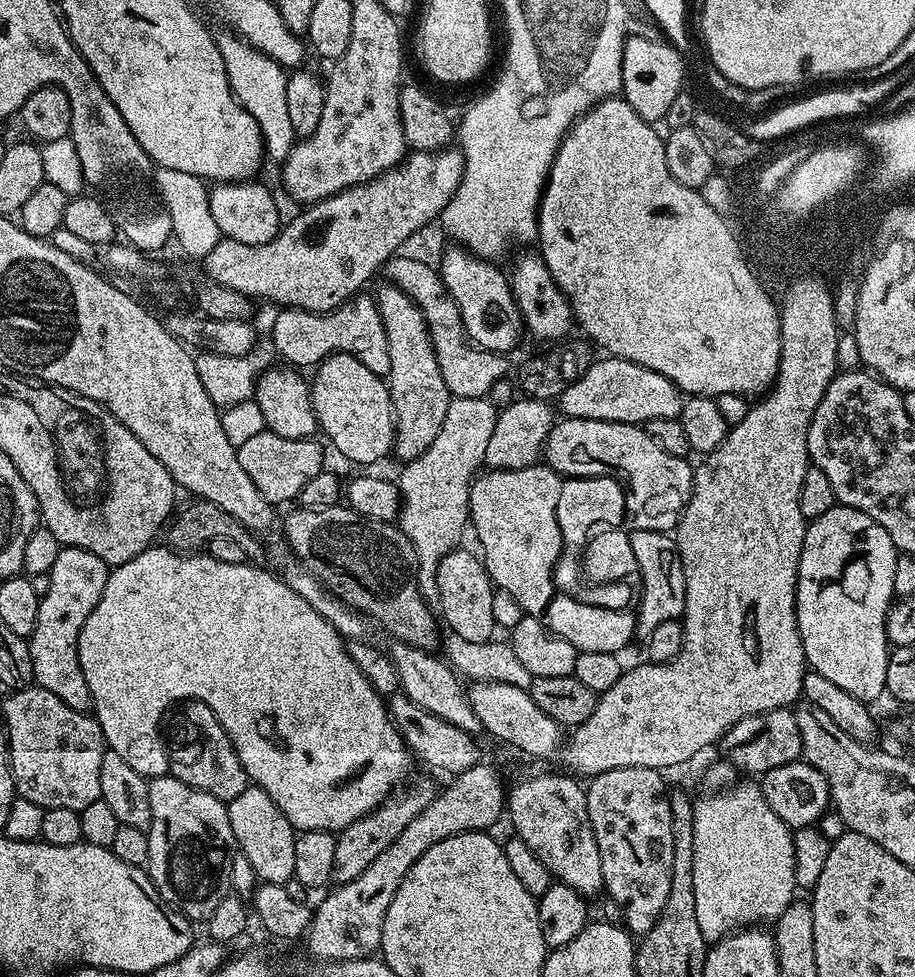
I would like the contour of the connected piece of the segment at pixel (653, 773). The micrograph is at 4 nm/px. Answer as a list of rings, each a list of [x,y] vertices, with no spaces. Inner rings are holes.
[[[619,768],[591,777],[586,784],[588,813],[598,842],[598,854],[602,858],[604,892],[612,896],[624,911],[623,927],[632,934],[651,930],[658,922],[670,893],[671,867],[674,866],[670,788],[664,785],[660,776],[663,775],[655,768]]]

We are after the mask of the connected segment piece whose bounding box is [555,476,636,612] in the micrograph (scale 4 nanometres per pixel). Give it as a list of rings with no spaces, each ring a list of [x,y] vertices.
[[[609,476],[567,477],[558,496],[555,514],[563,536],[559,561],[563,564],[562,568],[565,568],[569,580],[572,581],[570,584],[561,583],[558,588],[559,593],[570,596],[584,605],[594,605],[620,612],[627,611],[636,598],[635,585],[629,579],[613,580],[610,583],[597,585],[587,584],[583,575],[583,552],[589,541],[598,531],[619,529],[623,525],[621,523],[625,523],[627,519],[624,488],[616,479]]]

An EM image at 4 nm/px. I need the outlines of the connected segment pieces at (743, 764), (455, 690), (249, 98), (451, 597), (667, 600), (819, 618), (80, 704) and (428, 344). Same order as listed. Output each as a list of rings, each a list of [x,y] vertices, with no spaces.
[[[791,707],[775,708],[762,714],[754,714],[750,718],[742,718],[742,722],[730,726],[728,733],[720,737],[719,748],[719,755],[731,763],[740,774],[763,774],[799,760],[802,756],[802,734],[798,734],[795,711]]]
[[[399,642],[392,644],[390,655],[392,661],[396,663],[398,678],[404,695],[410,697],[422,710],[430,710],[438,718],[458,726],[462,730],[476,734],[481,731],[478,715],[471,709],[469,693],[462,683],[461,677],[457,675],[451,664],[445,662],[439,655],[432,652],[423,652],[420,648],[415,648],[409,644]]]
[[[235,34],[216,36],[216,45],[226,66],[226,78],[232,87],[232,96],[258,122],[258,130],[264,139],[264,150],[270,161],[283,162],[290,154],[298,137],[294,126],[290,126],[290,113],[286,107],[286,82],[289,73],[274,58],[251,48]]]
[[[460,551],[447,552],[438,566],[438,612],[446,628],[448,623],[447,631],[451,635],[466,638],[466,642],[486,642],[498,632],[494,622],[494,585],[484,569],[483,559],[475,551]]]
[[[635,529],[630,535],[630,546],[634,546],[634,558],[638,569],[639,596],[636,618],[636,636],[647,638],[662,622],[680,620],[684,615],[686,602],[686,578],[682,570],[680,552],[676,549],[676,541],[669,533],[658,530]]]
[[[837,506],[828,511],[827,516],[820,516],[811,521],[804,530],[804,545],[800,547],[800,565],[798,566],[798,578],[796,579],[796,625],[802,638],[804,658],[807,667],[813,672],[822,674],[822,678],[834,682],[834,686],[842,686],[846,694],[854,694],[854,698],[865,702],[873,702],[886,692],[886,666],[890,655],[890,645],[886,634],[886,618],[888,609],[894,603],[894,566],[896,565],[897,550],[890,534],[870,518],[870,514],[862,514],[862,510]]]
[[[61,547],[58,559],[54,561],[54,566],[48,572],[50,586],[47,587],[46,594],[40,598],[38,622],[28,645],[32,655],[32,674],[39,687],[50,690],[50,694],[58,694],[58,698],[62,698],[62,702],[66,702],[66,706],[70,706],[70,710],[92,712],[92,695],[90,686],[86,686],[86,674],[82,674],[80,655],[78,654],[78,638],[86,618],[90,618],[94,606],[98,606],[98,598],[102,598],[102,590],[106,590],[109,571],[110,565],[102,562],[102,558],[98,558],[98,554],[90,554],[90,550]]]
[[[388,282],[384,286],[374,297],[389,339],[390,371],[386,383],[396,416],[394,456],[400,462],[407,462],[422,455],[430,442],[438,438],[438,430],[442,430],[442,422],[446,422],[450,395],[442,380],[423,309],[395,285]]]

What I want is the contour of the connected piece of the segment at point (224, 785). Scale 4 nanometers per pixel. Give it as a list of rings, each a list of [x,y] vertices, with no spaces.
[[[201,700],[177,703],[167,713],[166,732],[167,728],[167,771],[186,782],[186,786],[194,786],[206,794],[214,794],[214,798],[225,802],[238,798],[242,790],[250,787],[250,778],[242,762],[238,762],[238,754],[210,706],[206,706]]]

